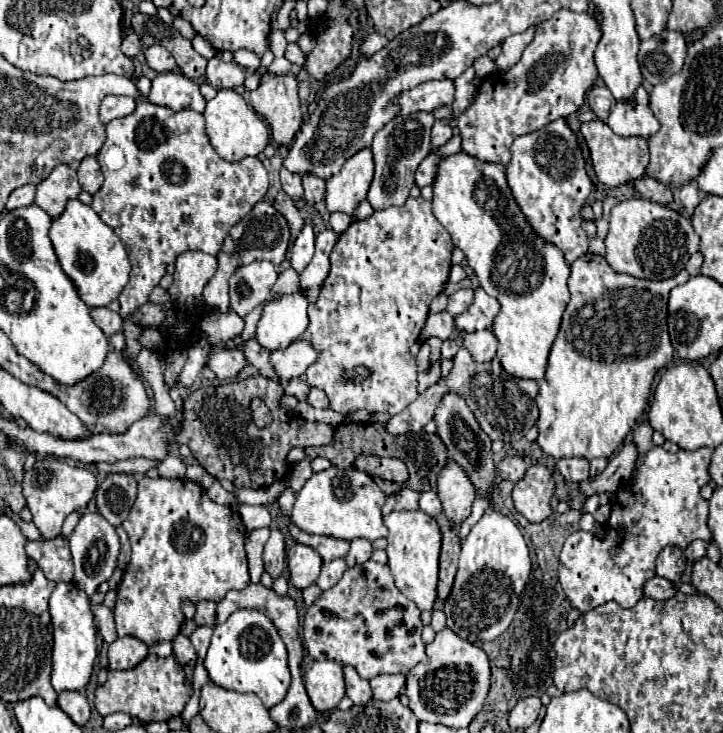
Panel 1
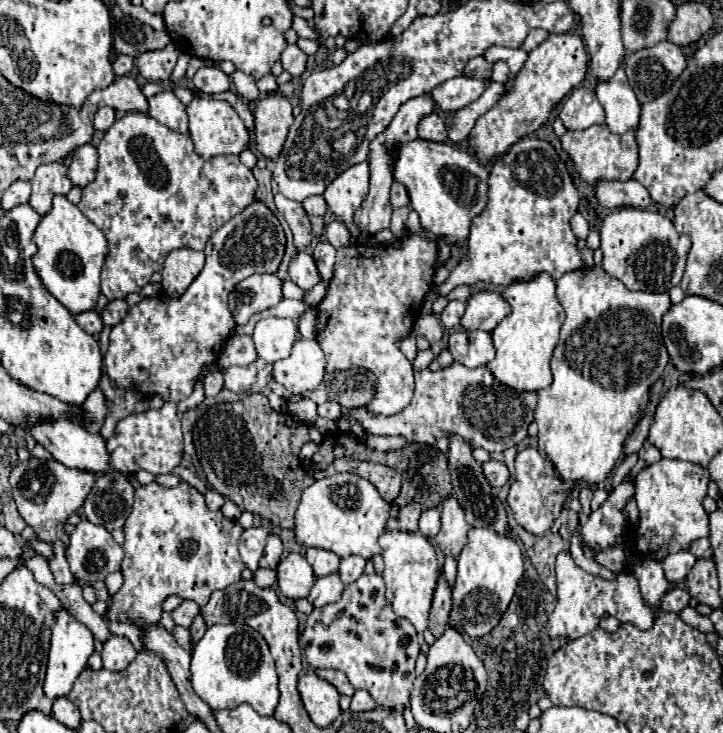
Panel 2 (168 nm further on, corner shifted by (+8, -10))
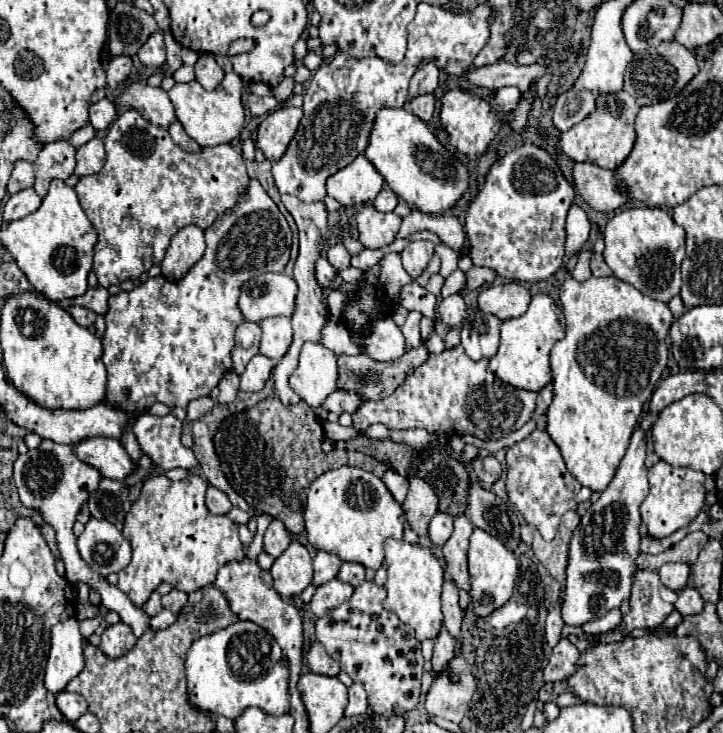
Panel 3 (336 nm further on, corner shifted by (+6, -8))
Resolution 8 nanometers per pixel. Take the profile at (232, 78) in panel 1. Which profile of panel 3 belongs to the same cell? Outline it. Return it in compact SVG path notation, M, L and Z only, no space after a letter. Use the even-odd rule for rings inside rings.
M200 55L194 65L194 71L196 71L196 81L208 91L216 89L224 77L224 71L218 67L214 55Z

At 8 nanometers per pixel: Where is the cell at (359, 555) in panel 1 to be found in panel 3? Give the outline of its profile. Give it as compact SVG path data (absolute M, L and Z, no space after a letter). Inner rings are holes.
M342 563L338 579L350 583L352 587L358 587L364 581L364 567L360 563Z

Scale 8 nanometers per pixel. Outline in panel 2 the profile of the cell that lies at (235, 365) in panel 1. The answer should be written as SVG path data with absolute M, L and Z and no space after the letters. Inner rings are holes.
M256 363L250 365L232 365L228 369L224 369L222 377L224 377L224 387L234 391L234 393L246 393L250 391L250 385L256 381Z

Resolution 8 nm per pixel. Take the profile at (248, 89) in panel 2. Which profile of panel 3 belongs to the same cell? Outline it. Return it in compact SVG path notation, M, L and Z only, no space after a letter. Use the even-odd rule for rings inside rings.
M248 95L248 109L252 115L266 115L268 111L274 111L278 101L274 97L256 97Z

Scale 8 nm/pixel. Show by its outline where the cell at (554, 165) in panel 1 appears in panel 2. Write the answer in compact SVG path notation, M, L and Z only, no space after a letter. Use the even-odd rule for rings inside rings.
M524 137L514 143L508 153L494 163L488 185L488 205L482 215L474 217L472 221L468 237L468 259L462 261L444 283L436 285L438 295L446 297L452 289L460 285L472 285L476 281L486 281L496 287L504 287L516 279L530 279L542 271L550 273L554 279L560 279L564 273L584 267L582 255L576 247L576 237L570 229L570 219L578 211L580 195L572 183L564 161L558 157L558 153L548 141Z

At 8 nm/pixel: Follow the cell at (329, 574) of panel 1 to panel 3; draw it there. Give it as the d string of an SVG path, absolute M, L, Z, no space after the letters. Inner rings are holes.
M332 579L330 583L326 585L320 585L310 601L310 607L312 607L312 613L316 617L324 617L328 611L336 609L338 605L346 603L354 593L354 587L352 585L346 585L338 579Z

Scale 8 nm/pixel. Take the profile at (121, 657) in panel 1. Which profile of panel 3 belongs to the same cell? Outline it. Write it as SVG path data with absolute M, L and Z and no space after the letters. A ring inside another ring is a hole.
M116 623L116 625L110 625L110 627L102 633L100 649L102 649L108 657L122 657L122 655L128 653L134 645L136 645L136 637L134 637L132 629L130 629L126 623Z

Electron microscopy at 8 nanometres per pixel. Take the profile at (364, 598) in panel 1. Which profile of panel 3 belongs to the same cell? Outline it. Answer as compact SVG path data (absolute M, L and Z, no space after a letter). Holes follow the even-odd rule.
M364 581L344 605L318 619L316 639L326 647L326 653L340 663L344 673L364 685L372 713L392 717L410 713L418 707L424 659L414 631L384 607L384 599L384 587Z

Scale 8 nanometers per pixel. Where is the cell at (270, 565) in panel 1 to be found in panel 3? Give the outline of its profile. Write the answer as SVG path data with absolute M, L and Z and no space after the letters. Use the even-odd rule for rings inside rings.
M272 519L270 527L264 533L264 551L270 553L272 557L278 557L284 553L290 541L292 537L290 537L290 531L284 527L284 523L278 519Z

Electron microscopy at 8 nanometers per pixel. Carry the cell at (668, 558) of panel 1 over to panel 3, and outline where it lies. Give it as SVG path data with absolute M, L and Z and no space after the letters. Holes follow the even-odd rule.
M640 569L634 579L630 611L624 615L620 623L622 635L632 633L636 627L656 627L664 623L664 619L674 611L678 595L664 587L658 579L658 573Z

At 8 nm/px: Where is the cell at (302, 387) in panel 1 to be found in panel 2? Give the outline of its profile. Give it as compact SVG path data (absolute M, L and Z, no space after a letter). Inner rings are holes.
M308 399L298 401L298 403L290 403L288 411L290 411L290 415L294 415L298 421L302 421L306 425L314 425L316 419L318 419L318 415L316 415L316 403L308 401Z

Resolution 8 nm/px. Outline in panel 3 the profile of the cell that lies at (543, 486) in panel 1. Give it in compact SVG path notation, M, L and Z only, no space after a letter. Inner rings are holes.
M542 429L532 431L528 437L524 437L522 441L514 443L512 447L508 447L506 451L506 491L508 497L512 501L512 505L522 513L522 517L534 525L540 535L546 541L552 541L558 525L560 525L560 517L570 511L576 509L576 493L580 491L580 483L568 473L564 459L560 455L558 445L554 445L554 441L550 439L550 435Z

